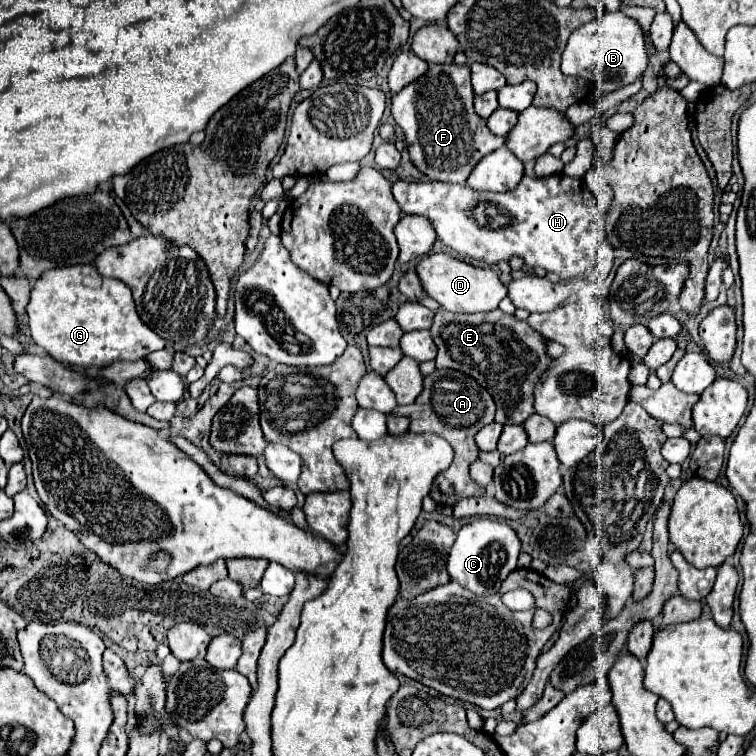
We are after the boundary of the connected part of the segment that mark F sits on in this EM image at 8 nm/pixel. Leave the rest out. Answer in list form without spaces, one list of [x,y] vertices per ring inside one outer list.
[[[432,64],[426,74],[410,82],[392,96],[392,116],[404,130],[414,166],[432,180],[466,184],[472,168],[492,150],[504,146],[506,138],[486,128],[486,120],[474,112],[474,90],[470,84],[470,66]]]

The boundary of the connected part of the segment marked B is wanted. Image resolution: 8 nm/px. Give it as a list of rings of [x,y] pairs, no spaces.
[[[604,12],[594,22],[588,22],[568,38],[566,50],[562,52],[562,72],[566,76],[578,76],[592,82],[600,92],[614,92],[634,82],[648,66],[644,48],[642,28],[636,20],[622,12]]]

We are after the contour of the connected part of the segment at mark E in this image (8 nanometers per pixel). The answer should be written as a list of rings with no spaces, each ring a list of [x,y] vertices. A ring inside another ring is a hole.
[[[440,308],[434,316],[430,334],[438,346],[436,366],[460,370],[460,372],[476,378],[476,382],[480,382],[480,386],[484,386],[496,402],[496,422],[522,424],[534,412],[532,410],[532,398],[534,398],[532,390],[534,390],[536,382],[540,380],[540,372],[546,370],[546,366],[552,358],[546,352],[544,338],[540,334],[536,334],[536,330],[532,330],[528,326],[528,322],[520,322],[514,316],[504,314],[502,310],[492,310],[492,312],[484,312],[484,314],[452,314],[452,312],[446,312],[444,308]]]

